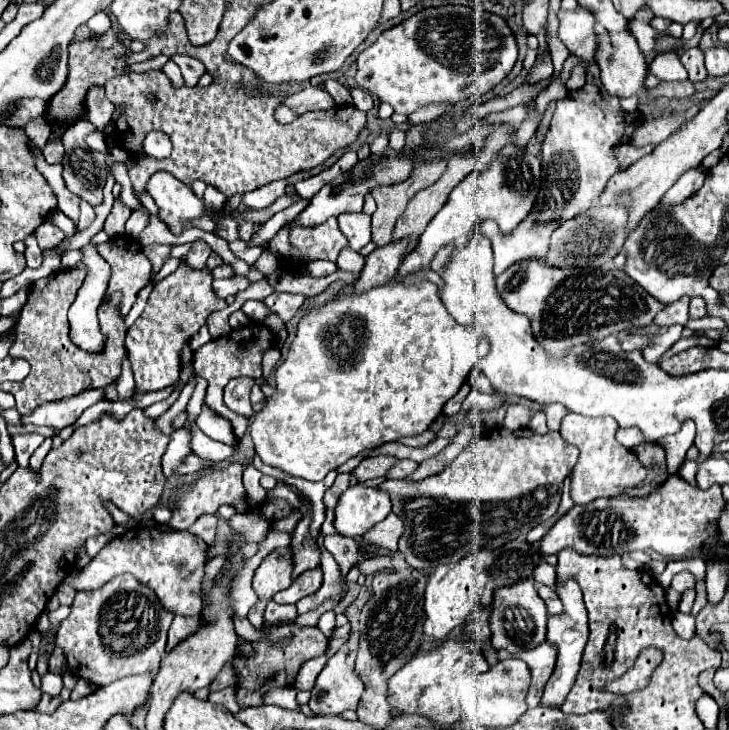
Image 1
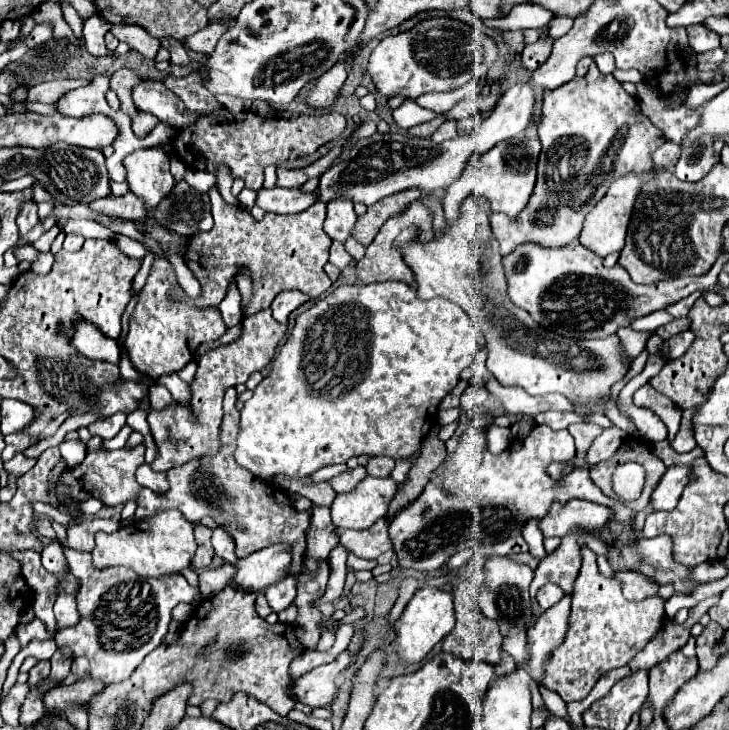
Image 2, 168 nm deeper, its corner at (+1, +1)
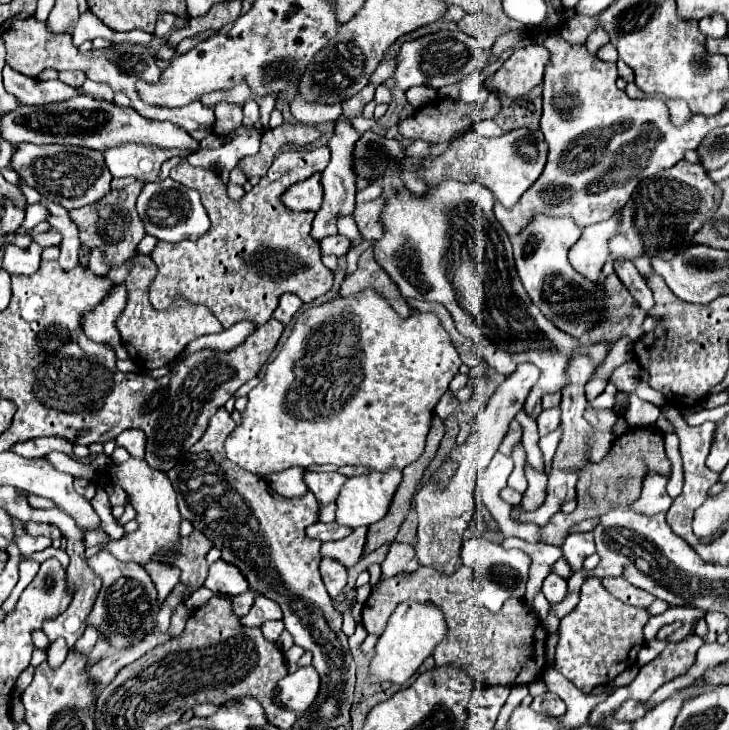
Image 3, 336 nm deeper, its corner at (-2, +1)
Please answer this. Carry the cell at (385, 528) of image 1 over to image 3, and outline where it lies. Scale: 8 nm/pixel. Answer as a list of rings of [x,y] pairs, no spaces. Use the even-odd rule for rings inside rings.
[[[356,528],[344,540],[322,542],[322,558],[336,558],[336,562],[350,568],[360,560],[364,542],[366,542],[366,528]]]

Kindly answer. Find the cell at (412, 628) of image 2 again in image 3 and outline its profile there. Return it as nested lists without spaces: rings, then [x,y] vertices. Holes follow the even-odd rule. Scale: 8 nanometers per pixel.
[[[402,602],[394,614],[390,616],[386,630],[380,634],[376,646],[374,646],[374,656],[370,660],[370,674],[368,674],[368,684],[382,684],[382,682],[392,682],[392,684],[406,684],[412,674],[418,670],[418,666],[432,654],[434,646],[442,642],[446,636],[446,620],[440,608],[432,604],[418,604],[418,602]]]

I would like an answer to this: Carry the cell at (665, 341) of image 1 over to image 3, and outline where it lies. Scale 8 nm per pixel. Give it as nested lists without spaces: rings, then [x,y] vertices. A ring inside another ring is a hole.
[[[608,384],[606,386],[606,390],[596,398],[596,400],[592,400],[590,402],[590,408],[596,408],[596,410],[610,410],[610,408],[614,408],[614,396],[616,396],[616,388],[612,386],[612,384]]]

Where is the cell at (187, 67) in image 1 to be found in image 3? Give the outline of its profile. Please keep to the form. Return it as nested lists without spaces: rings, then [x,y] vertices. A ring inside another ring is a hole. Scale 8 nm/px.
[[[160,14],[160,18],[156,20],[156,30],[154,30],[154,36],[156,38],[162,38],[164,34],[168,34],[172,30],[176,22],[176,16],[174,14]]]

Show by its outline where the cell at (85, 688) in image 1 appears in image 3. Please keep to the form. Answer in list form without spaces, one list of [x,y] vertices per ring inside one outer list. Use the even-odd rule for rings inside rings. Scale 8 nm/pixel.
[[[86,626],[84,634],[78,638],[78,642],[74,644],[74,648],[80,652],[80,654],[88,654],[92,650],[92,646],[96,644],[96,638],[98,638],[98,630],[94,626]]]

